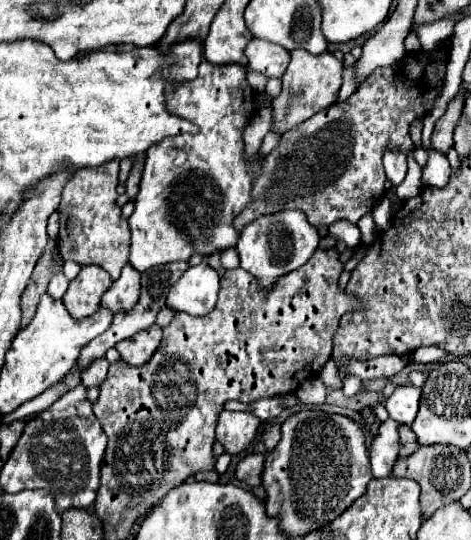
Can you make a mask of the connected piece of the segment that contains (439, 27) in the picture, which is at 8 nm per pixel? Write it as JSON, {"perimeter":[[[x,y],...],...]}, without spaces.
{"perimeter":[[[448,17],[431,24],[424,24],[417,28],[412,28],[411,32],[417,35],[424,51],[431,51],[439,41],[452,36],[454,25],[454,17]]]}

